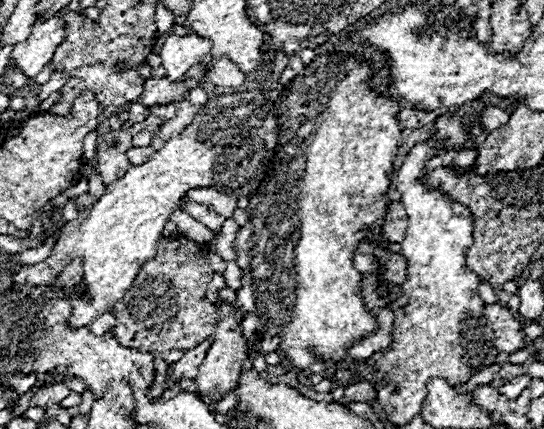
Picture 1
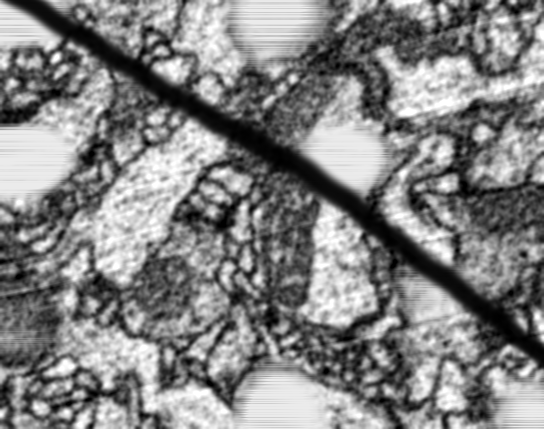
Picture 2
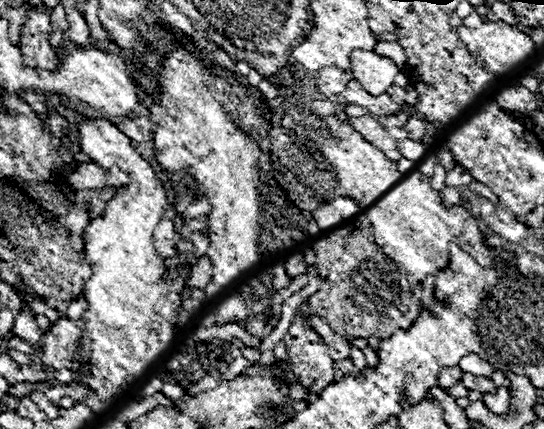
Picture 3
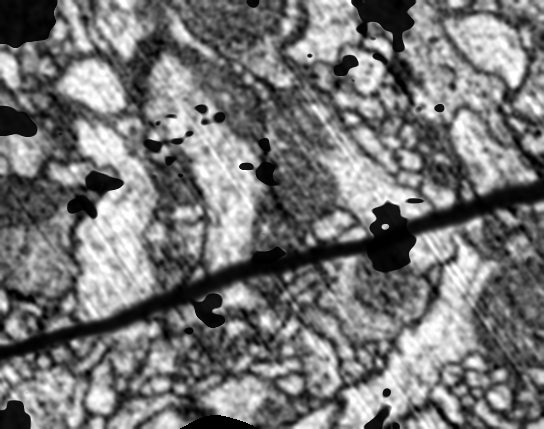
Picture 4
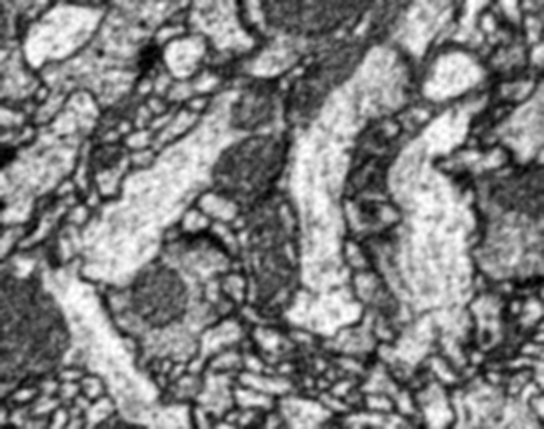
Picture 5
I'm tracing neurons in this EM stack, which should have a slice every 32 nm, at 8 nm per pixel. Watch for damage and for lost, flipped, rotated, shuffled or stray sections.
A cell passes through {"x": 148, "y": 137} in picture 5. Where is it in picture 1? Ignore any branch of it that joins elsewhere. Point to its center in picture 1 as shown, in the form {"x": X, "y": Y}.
{"x": 143, "y": 138}

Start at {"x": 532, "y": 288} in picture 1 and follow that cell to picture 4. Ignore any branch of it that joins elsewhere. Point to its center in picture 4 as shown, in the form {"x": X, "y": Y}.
{"x": 15, "y": 326}

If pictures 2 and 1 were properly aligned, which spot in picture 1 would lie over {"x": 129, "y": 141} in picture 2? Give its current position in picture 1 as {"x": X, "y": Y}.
{"x": 115, "y": 161}

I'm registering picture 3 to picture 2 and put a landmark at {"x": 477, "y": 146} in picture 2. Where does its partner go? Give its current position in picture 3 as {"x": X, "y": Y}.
{"x": 62, "y": 138}

